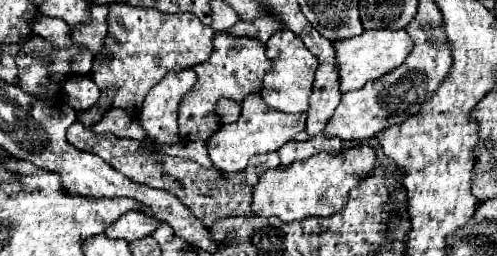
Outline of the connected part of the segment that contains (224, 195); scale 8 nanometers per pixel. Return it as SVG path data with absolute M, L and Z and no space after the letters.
M80 121L72 123L68 127L68 141L88 153L100 155L108 165L112 165L116 171L126 175L128 179L140 183L140 185L150 185L154 189L164 189L174 193L190 211L196 219L200 219L206 227L210 227L214 221L226 219L226 217L252 217L252 193L254 187L260 179L260 175L268 169L274 169L280 165L278 155L266 153L266 155L256 155L248 161L248 167L240 173L224 173L216 167L198 167L198 163L180 159L180 157L170 157L164 153L156 155L142 155L140 145L136 139L126 139L126 137L116 137L112 133L92 133L88 127L84 127Z

